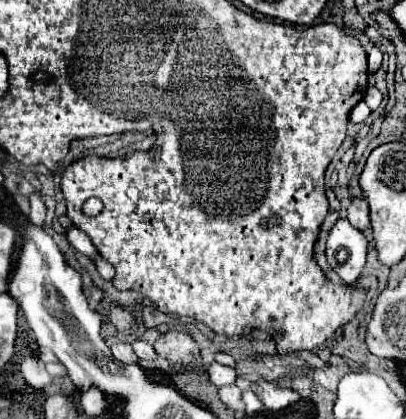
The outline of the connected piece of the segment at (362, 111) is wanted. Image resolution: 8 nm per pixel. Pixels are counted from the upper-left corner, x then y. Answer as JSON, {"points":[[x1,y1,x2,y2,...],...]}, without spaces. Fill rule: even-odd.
{"points":[[360,100,360,102,352,108,352,112,350,112,350,120,352,120,352,122,366,122,368,116,370,116,370,108,368,108,368,104,366,104,364,100]]}

